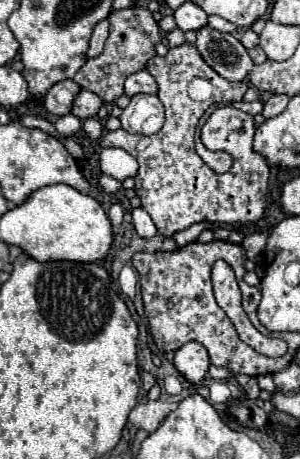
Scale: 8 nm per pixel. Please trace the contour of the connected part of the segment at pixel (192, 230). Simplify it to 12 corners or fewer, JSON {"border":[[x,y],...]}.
{"border":[[200,221],[178,231],[172,239],[178,247],[194,243],[200,231],[212,229],[214,223]]}

